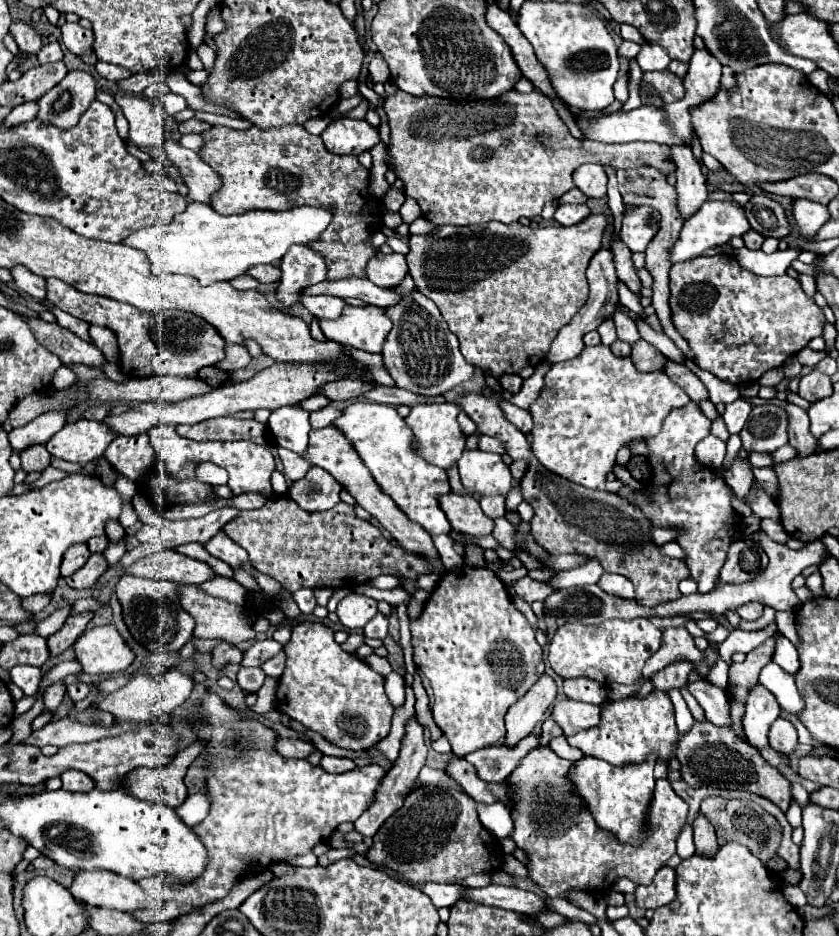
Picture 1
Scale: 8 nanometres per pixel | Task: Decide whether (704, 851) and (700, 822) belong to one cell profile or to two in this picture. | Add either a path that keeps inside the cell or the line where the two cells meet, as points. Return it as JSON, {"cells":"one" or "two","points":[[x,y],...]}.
{"cells":"one","points":[[706,837]]}

